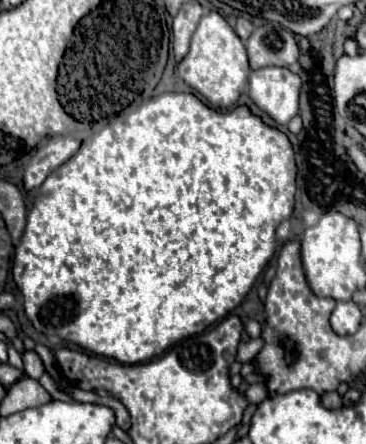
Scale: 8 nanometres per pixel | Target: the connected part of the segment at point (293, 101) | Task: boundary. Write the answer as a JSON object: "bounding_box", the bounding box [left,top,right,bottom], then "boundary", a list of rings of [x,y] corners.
{"bounding_box":[250,67,302,125],"boundary":[[[262,67],[250,73],[250,97],[276,123],[286,125],[300,109],[302,79],[286,67]]]}

